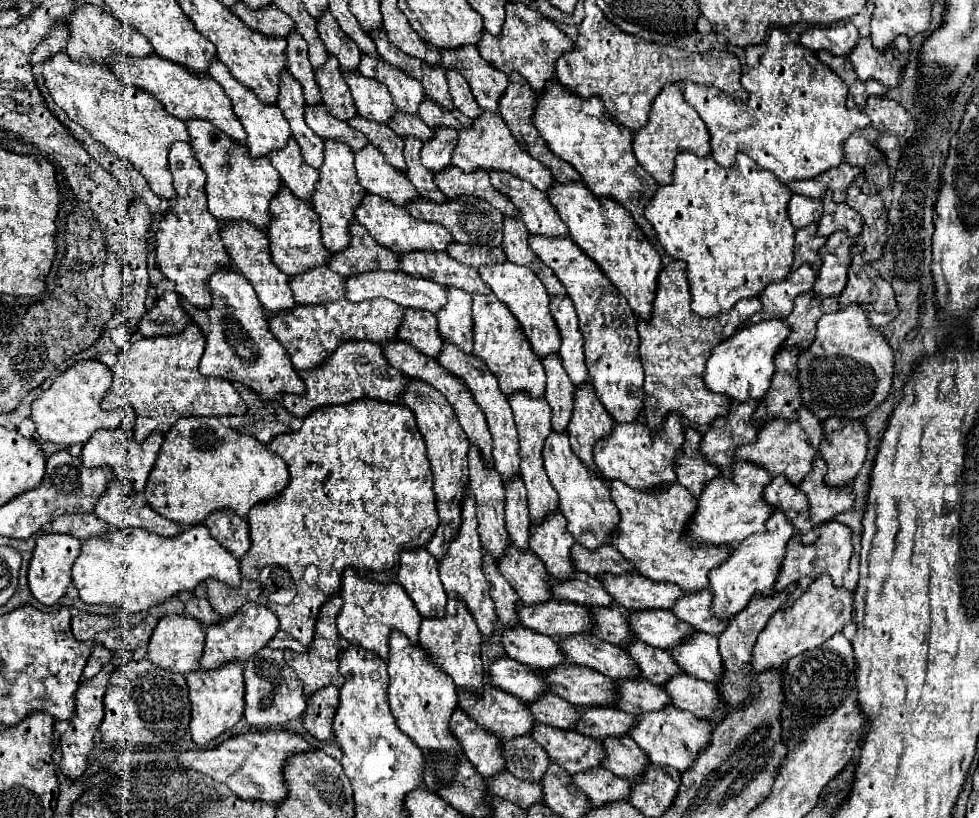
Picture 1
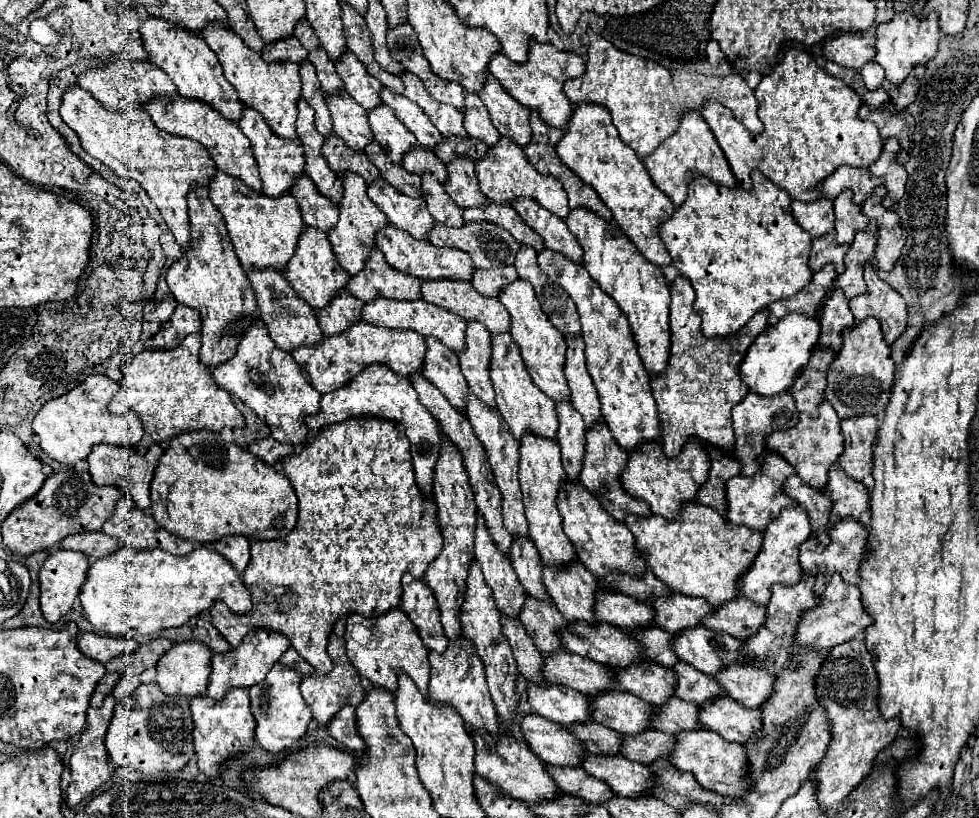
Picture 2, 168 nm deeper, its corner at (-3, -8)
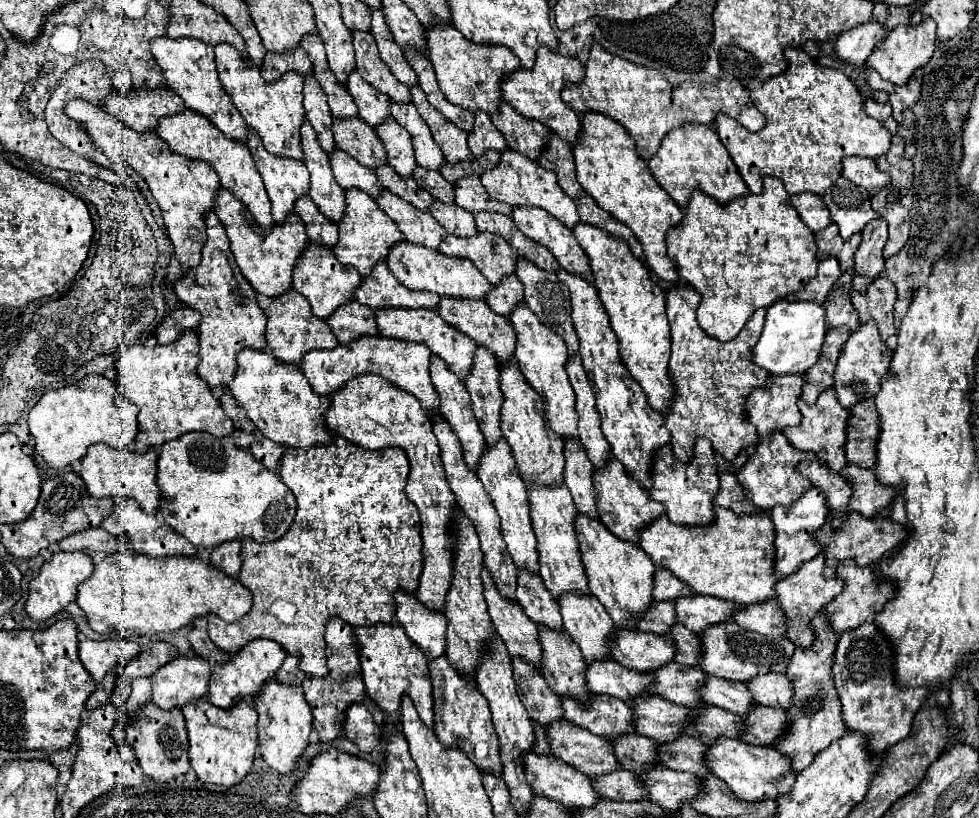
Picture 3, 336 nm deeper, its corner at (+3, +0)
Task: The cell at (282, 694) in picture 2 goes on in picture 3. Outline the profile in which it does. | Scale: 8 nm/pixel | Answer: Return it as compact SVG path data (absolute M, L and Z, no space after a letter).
M267 679L267 687L263 687L263 695L255 699L255 709L259 713L257 723L257 741L259 753L269 763L271 769L279 773L289 773L295 767L295 761L303 755L303 749L309 743L311 735L311 709L305 701L301 685L285 685L275 679Z

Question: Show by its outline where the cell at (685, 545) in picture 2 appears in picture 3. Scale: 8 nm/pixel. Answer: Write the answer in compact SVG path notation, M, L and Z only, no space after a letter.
M713 507L715 519L709 525L675 525L665 515L639 531L641 547L657 569L671 569L699 595L715 595L733 603L759 603L773 599L773 523L769 515L737 515L725 507Z

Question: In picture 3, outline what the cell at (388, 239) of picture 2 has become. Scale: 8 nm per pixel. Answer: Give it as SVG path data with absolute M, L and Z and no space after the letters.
M409 241L395 243L391 251L387 253L387 265L391 273L409 289L417 291L433 291L437 295L449 295L449 297L465 297L465 299L483 299L485 293L491 289L487 279L477 271L477 267L469 259L449 257L443 255L437 249L427 249L423 245L415 245Z

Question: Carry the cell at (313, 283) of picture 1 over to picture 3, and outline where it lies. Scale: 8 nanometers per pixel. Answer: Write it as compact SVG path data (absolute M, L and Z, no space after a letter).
M351 299L351 303L339 307L339 311L335 311L327 323L339 343L349 343L361 335L377 335L375 311L363 307L363 303L357 299Z

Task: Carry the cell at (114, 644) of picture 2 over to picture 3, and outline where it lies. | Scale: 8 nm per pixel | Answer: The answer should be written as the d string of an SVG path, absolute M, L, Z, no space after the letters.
M79 641L79 657L85 669L91 673L95 681L101 681L109 669L121 663L129 663L139 653L139 645L135 641Z

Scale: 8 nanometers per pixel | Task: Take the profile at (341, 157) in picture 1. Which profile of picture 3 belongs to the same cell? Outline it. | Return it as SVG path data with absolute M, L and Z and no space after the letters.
M345 191L345 215L343 221L339 221L339 241L333 247L335 257L339 263L355 267L363 277L371 273L371 267L387 257L387 251L393 243L403 241L405 237L397 229L397 225L379 209L379 205L369 197L363 195L363 191Z

